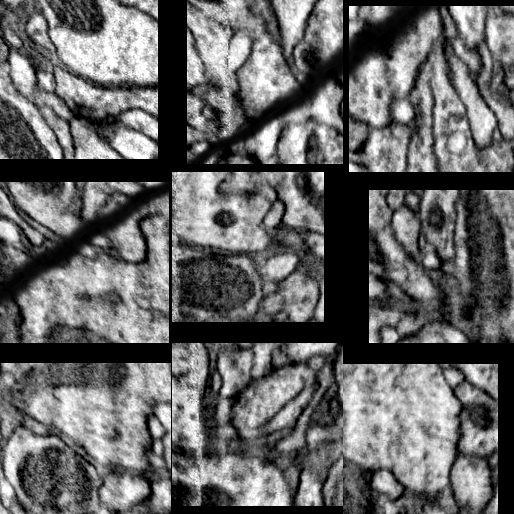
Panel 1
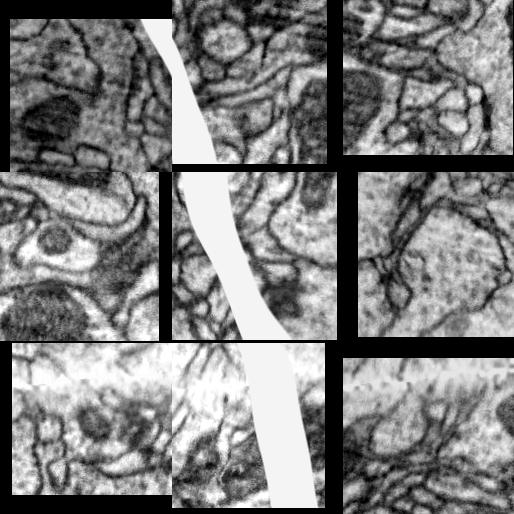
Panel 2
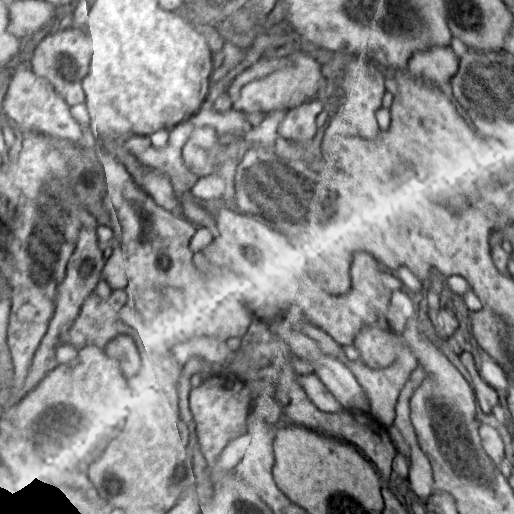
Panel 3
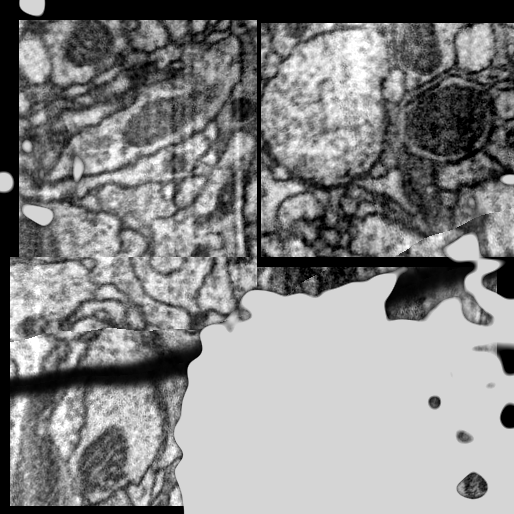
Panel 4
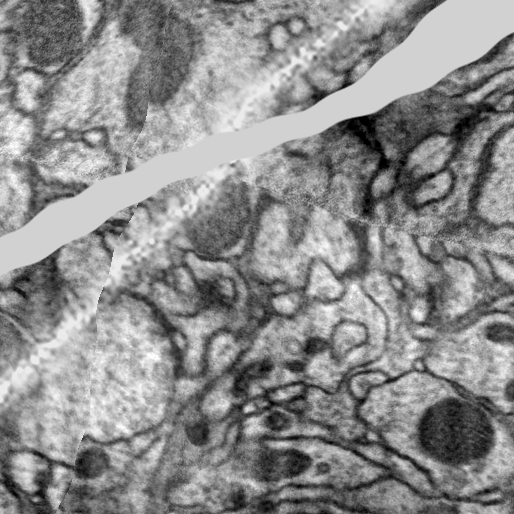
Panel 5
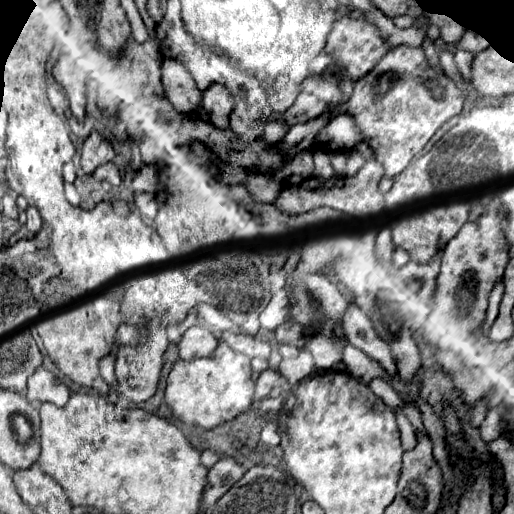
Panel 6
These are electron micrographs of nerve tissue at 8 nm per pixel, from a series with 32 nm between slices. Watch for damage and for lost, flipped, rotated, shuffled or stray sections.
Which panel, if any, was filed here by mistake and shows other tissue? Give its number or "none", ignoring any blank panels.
2

